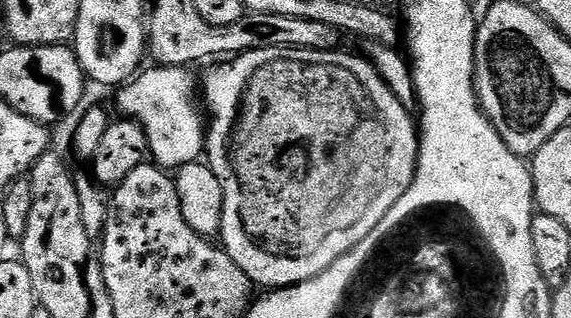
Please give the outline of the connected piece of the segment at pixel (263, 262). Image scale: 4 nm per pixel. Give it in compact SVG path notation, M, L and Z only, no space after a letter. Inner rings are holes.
M211 145L208 150L208 165L210 170L220 180L220 188L224 192L224 204L222 205L222 228L220 231L221 249L225 250L227 256L244 272L244 276L250 278L255 287L266 286L270 290L283 290L285 286L295 286L301 282L306 282L310 277L306 270L302 270L301 264L296 264L287 258L277 258L272 256L267 250L262 249L258 243L254 242L249 236L242 223L242 193L238 178L234 174L234 164L231 155L222 146Z

